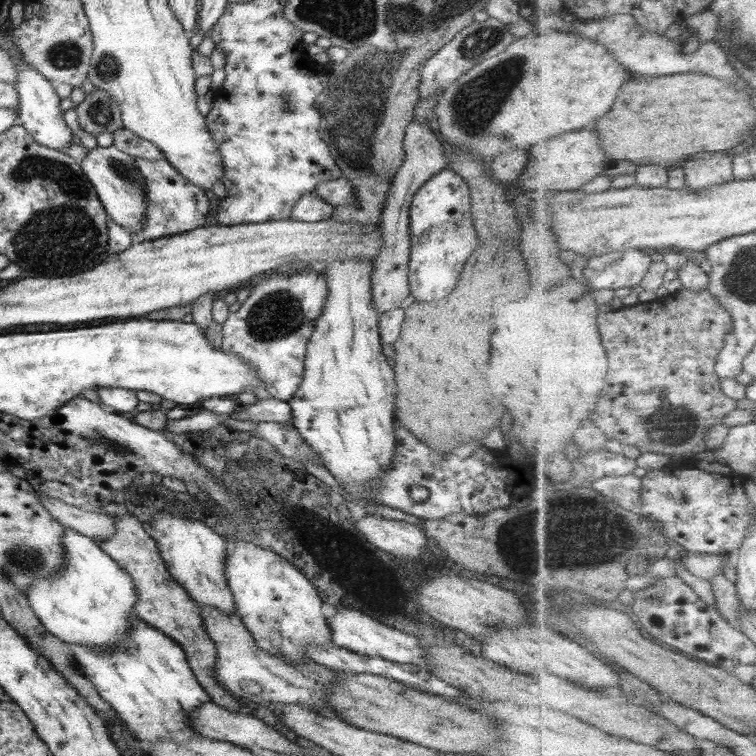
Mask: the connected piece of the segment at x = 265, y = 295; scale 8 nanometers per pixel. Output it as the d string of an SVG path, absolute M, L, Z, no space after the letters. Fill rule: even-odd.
M310 267L292 275L276 269L266 272L254 286L250 287L250 295L241 304L240 309L231 312L222 324L224 338L222 338L221 350L232 352L248 360L272 398L288 403L298 391L300 381L304 376L303 359L306 353L307 339L313 332L314 319L322 313L326 295L328 295L326 278L322 273L318 273Z

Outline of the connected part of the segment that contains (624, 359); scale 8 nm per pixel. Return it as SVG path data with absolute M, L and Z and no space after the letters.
M708 288L702 291L690 289L680 289L665 297L658 298L654 301L638 302L632 306L627 306L622 310L602 312L600 319L601 334L609 352L610 374L608 374L608 384L604 390L599 406L594 413L593 421L604 429L604 432L610 436L610 439L618 439L623 444L638 445L644 451L657 451L658 454L669 456L689 456L696 455L698 452L709 450L708 433L712 431L712 427L718 423L724 422L724 419L738 409L738 402L734 398L725 394L722 386L721 375L718 374L717 365L721 359L721 353L727 346L727 338L733 333L733 314L714 296L714 293Z

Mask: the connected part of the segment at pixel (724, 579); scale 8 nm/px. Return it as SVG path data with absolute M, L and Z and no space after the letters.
M724 573L712 580L712 588L716 597L716 606L726 619L736 628L740 628L743 602L738 592L737 581L732 582Z

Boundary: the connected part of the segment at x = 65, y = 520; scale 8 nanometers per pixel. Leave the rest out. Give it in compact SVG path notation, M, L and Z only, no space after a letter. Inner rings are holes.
M36 493L36 498L40 498L42 506L50 512L50 514L59 521L62 526L70 527L74 531L90 537L92 540L98 541L104 537L114 535L114 520L111 515L102 514L99 510L91 509L82 510L77 506L72 506L58 499L46 497Z

